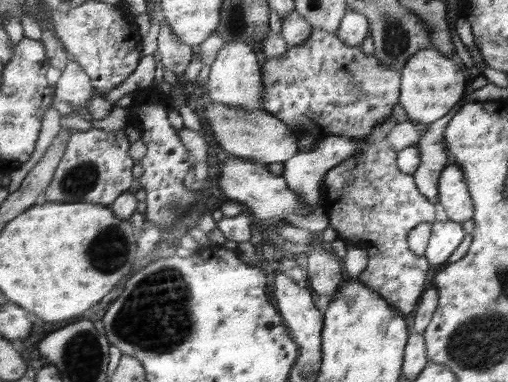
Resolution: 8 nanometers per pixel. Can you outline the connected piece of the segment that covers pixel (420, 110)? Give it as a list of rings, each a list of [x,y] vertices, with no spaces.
[[[426,48],[414,53],[402,69],[401,99],[399,104],[412,122],[430,124],[444,117],[464,95],[466,81],[458,65],[437,49]]]

